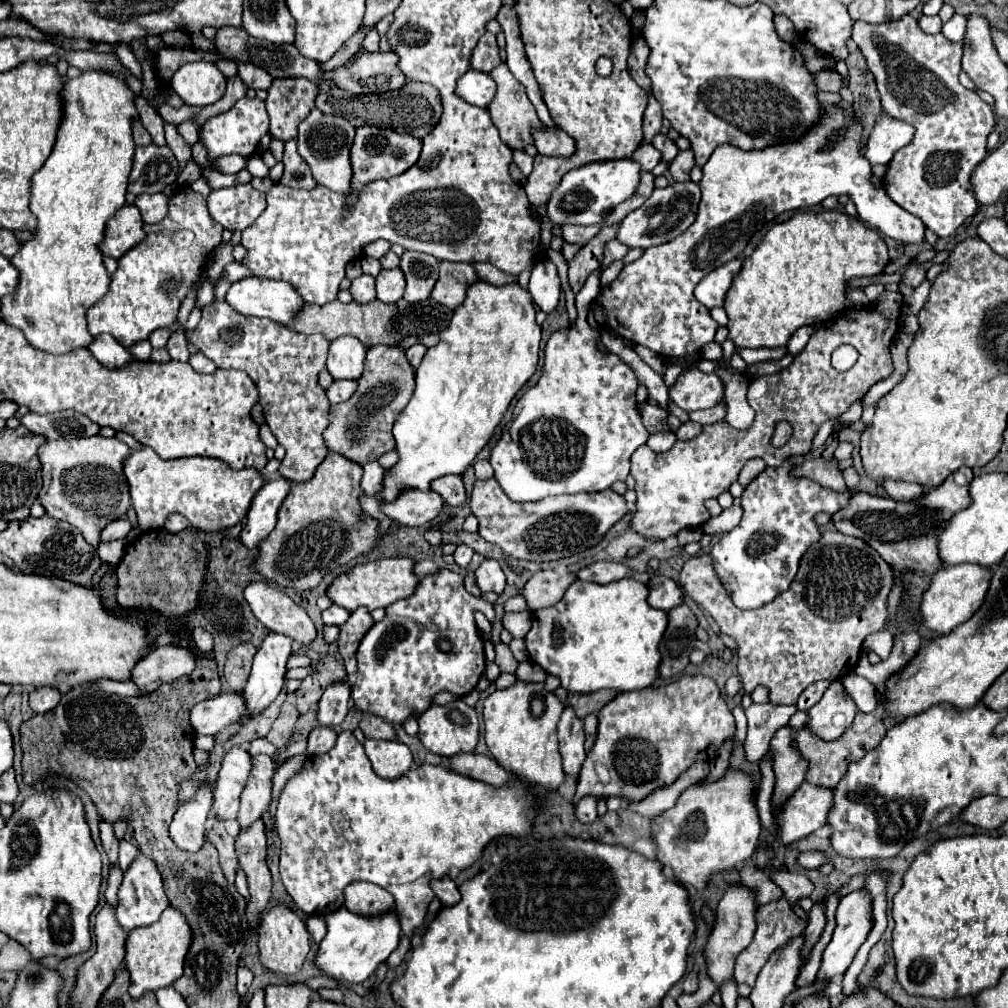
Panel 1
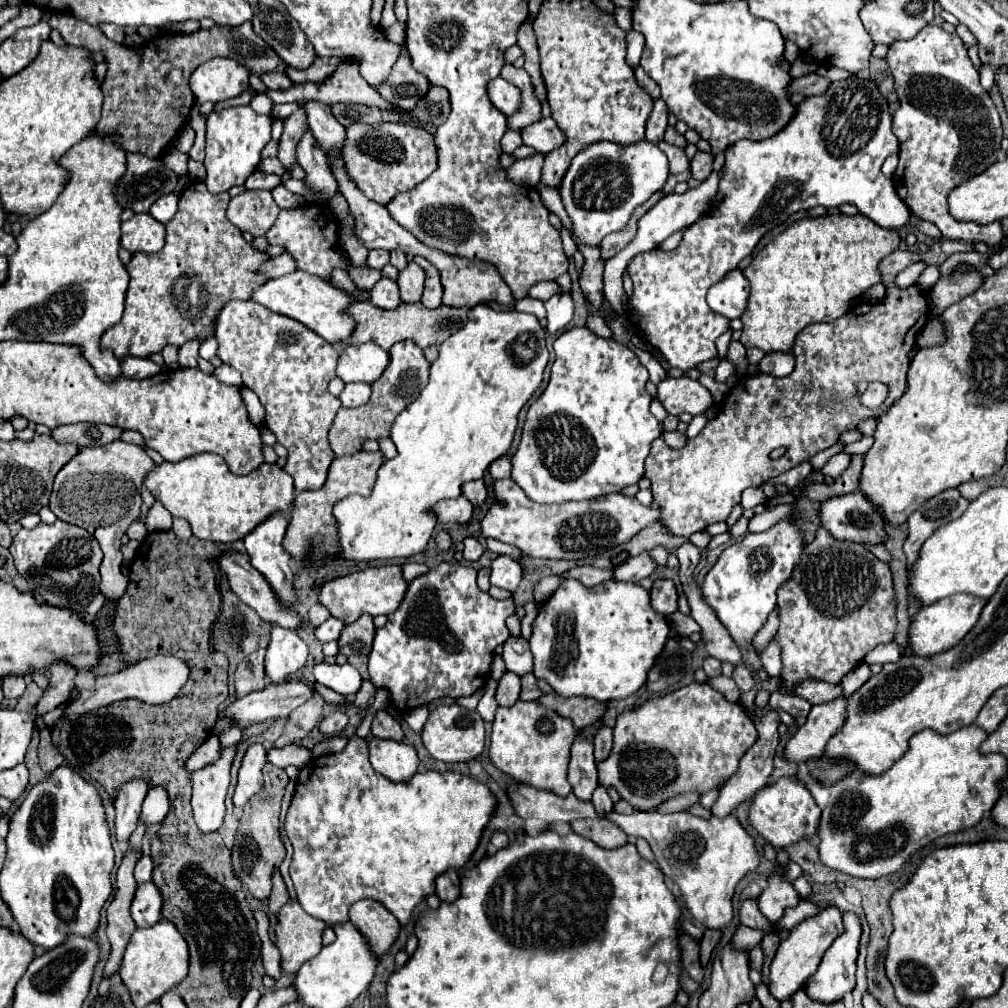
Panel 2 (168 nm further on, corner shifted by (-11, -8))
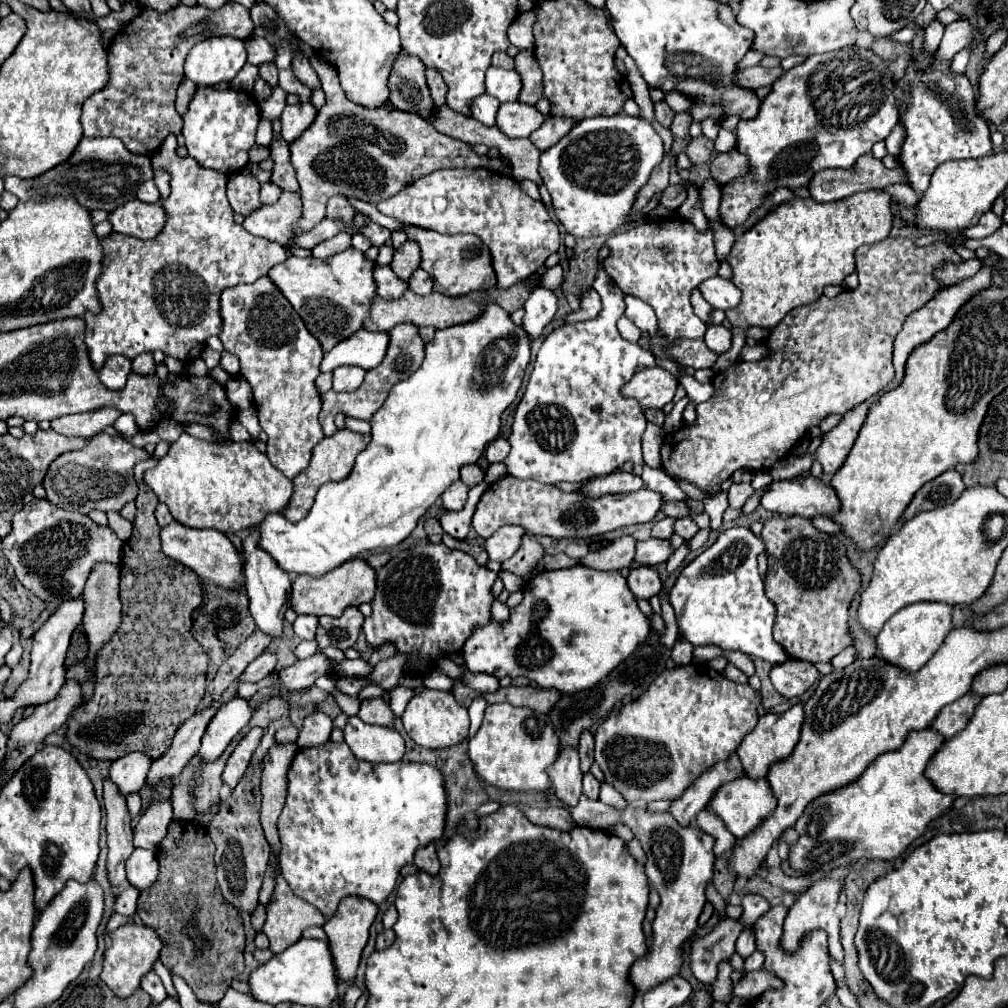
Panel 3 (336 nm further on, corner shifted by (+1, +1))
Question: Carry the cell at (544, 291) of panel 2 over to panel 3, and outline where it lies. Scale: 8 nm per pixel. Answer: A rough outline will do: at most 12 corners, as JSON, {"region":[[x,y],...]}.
{"region":[[559,264],[547,268],[543,274],[543,286],[555,290],[563,280]]}

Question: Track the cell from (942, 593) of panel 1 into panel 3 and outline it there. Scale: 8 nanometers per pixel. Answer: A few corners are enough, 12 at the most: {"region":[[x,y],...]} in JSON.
{"region":[[911,604],[875,656],[917,672],[951,632],[949,604]]}

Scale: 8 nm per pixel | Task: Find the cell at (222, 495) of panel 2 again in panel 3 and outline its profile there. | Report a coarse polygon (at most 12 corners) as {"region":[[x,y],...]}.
{"region":[[181,434],[145,484],[191,528],[235,534],[293,482],[251,442]]}

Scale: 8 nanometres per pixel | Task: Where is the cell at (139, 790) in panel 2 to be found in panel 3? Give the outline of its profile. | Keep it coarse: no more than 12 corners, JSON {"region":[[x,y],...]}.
{"region":[[129,752],[111,764],[109,778],[127,796],[141,790],[149,756]]}

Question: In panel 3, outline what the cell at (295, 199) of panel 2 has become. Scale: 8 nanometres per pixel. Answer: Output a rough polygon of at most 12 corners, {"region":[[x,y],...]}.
{"region":[[273,182],[261,184],[261,204],[273,204],[281,196],[281,188]]}

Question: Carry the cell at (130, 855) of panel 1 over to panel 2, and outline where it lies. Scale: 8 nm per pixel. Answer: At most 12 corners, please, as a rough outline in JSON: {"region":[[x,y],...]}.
{"region":[[143,855],[135,865],[137,883],[151,881],[153,861]]}

